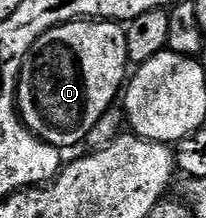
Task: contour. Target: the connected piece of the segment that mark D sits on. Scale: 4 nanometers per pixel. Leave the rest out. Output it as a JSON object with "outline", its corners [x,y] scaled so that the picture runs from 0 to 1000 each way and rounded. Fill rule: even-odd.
{"outline":[[[374,96],[243,133],[165,188],[136,257],[117,266],[117,294],[97,303],[97,367],[78,376],[78,500],[97,518],[97,550],[155,615],[248,674],[325,683],[364,656],[403,661],[437,592],[456,592],[456,573],[476,573],[485,541],[568,468],[607,394],[621,321],[631,294],[612,243],[612,151],[587,110],[539,96]]]}

